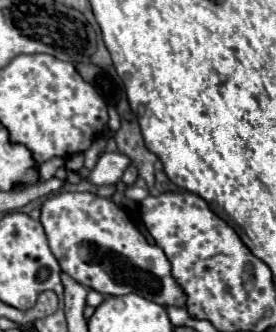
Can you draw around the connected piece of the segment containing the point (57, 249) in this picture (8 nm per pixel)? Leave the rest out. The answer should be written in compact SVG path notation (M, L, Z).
M95 193L53 195L41 207L41 223L55 259L77 283L105 297L135 293L159 305L185 307L185 295L171 277L171 263L163 249L149 245L127 213L111 199Z

